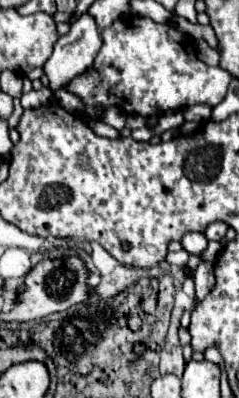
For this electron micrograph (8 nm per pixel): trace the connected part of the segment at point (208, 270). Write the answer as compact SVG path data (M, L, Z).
M201 262L195 270L195 299L201 302L215 285L214 265L210 262Z

